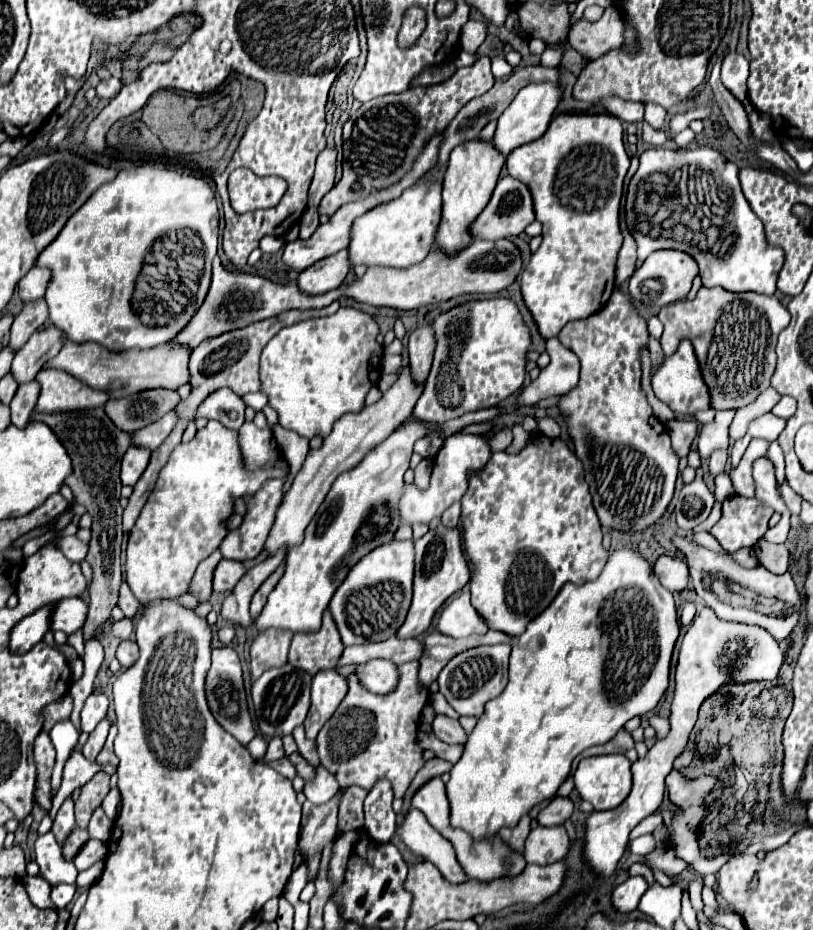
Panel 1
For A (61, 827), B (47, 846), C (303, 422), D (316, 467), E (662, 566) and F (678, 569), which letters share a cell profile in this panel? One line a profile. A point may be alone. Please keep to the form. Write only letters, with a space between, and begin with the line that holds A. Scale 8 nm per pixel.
A
B
C
D
E F

